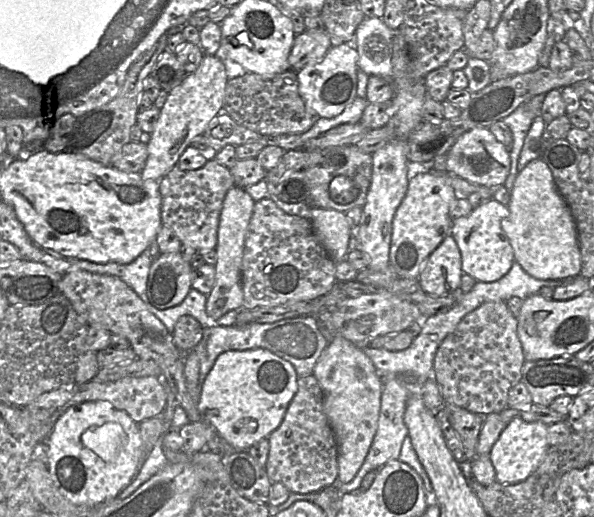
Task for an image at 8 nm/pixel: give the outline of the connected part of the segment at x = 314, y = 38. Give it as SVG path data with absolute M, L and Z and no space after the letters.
M303 32L296 35L288 57L289 70L298 72L307 64L316 63L324 58L331 47L331 39L327 32Z

